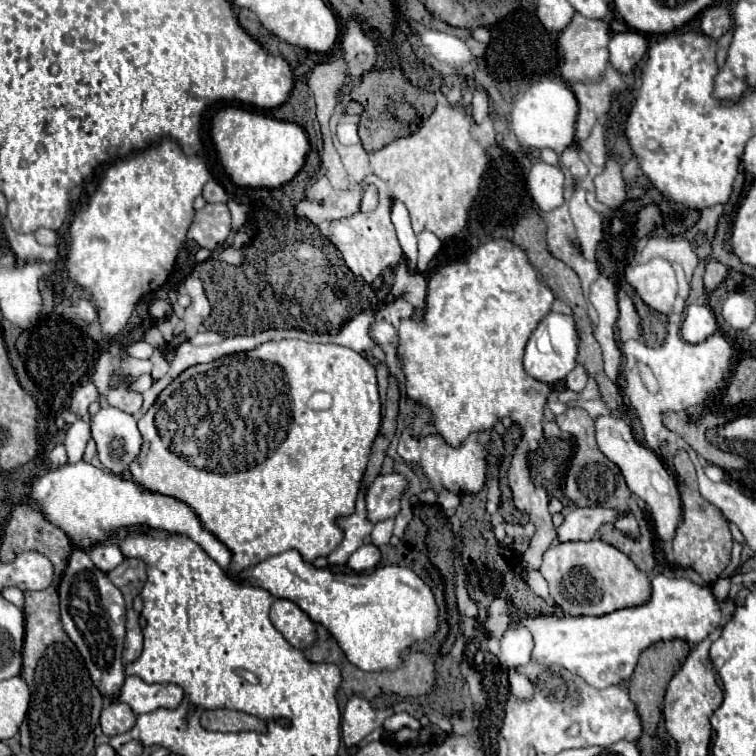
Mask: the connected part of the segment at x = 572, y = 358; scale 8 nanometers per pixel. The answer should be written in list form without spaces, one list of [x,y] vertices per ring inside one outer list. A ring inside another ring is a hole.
[[[549,313],[537,325],[537,329],[531,333],[531,337],[527,341],[523,365],[531,377],[551,385],[551,383],[567,377],[567,373],[577,365],[577,355],[579,355],[579,331],[577,331],[573,315]]]

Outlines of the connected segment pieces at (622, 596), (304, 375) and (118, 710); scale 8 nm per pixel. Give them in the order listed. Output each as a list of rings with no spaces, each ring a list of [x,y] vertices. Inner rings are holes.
[[[601,539],[587,543],[553,543],[543,553],[539,573],[545,577],[553,601],[569,615],[605,615],[615,609],[643,605],[651,595],[647,573],[639,571],[627,555]],[[575,571],[587,575],[589,581],[567,581]]]
[[[269,341],[255,351],[185,369],[157,397],[145,417],[137,421],[143,447],[129,471],[145,489],[177,497],[193,507],[203,527],[233,551],[229,567],[233,575],[287,549],[297,549],[305,561],[313,561],[329,555],[343,541],[345,533],[339,521],[355,511],[359,485],[379,425],[377,373],[365,355],[335,343]],[[281,387],[289,397],[285,401],[275,395],[275,389],[279,393]]]
[[[107,703],[101,711],[101,731],[109,737],[129,731],[135,725],[135,715],[125,703]]]

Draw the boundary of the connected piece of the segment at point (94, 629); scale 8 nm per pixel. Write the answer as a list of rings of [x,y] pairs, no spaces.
[[[73,549],[67,569],[59,581],[59,599],[63,629],[83,655],[93,685],[103,697],[117,695],[125,679],[125,667],[121,661],[125,639],[125,603],[121,591],[101,569],[93,565],[87,551]]]

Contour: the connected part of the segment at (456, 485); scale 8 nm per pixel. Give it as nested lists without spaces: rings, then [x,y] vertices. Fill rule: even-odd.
[[[409,427],[403,429],[399,443],[397,443],[397,453],[407,465],[417,465],[421,473],[429,479],[433,485],[433,493],[439,495],[443,489],[455,493],[455,495],[467,495],[467,493],[479,493],[485,475],[487,475],[487,447],[481,443],[479,433],[471,433],[459,447],[447,445],[439,433],[431,433],[425,437],[415,435]]]

